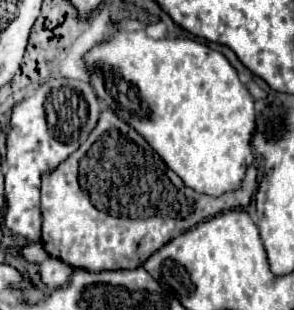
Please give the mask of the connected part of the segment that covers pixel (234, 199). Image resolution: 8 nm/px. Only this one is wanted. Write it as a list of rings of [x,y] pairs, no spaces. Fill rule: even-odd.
[[[102,111],[96,129],[88,141],[72,153],[56,171],[42,177],[42,245],[54,259],[62,259],[70,267],[86,271],[116,271],[136,269],[154,251],[164,247],[170,239],[192,229],[200,221],[214,217],[226,209],[238,209],[250,203],[256,191],[256,169],[248,167],[238,191],[230,191],[220,197],[202,195],[182,183],[182,179],[170,171],[158,153],[114,111]]]

